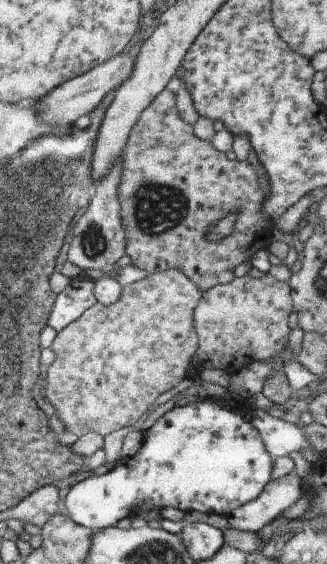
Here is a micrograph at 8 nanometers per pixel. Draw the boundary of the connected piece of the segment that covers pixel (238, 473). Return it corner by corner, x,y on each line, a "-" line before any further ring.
248,397
246,400
250,407
233,399
195,398
188,405
170,410
145,432
143,449
138,455
119,462
106,475
94,475
76,484
67,495
65,511
80,525
94,531
118,526
122,519
166,507
230,517
234,510
262,493
272,473
272,456
262,443
262,436
253,421
257,409

